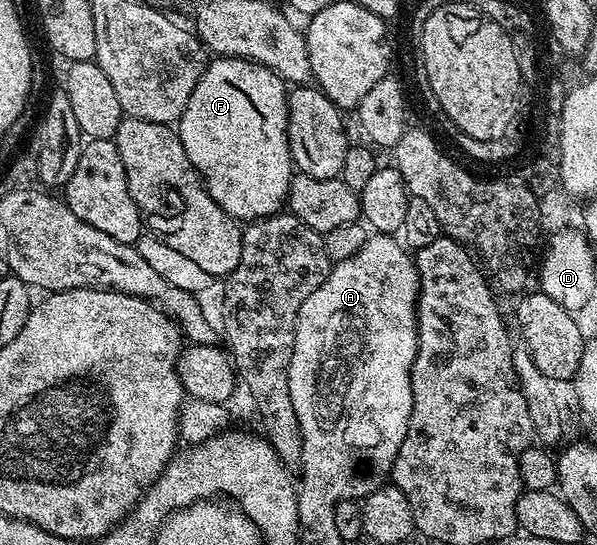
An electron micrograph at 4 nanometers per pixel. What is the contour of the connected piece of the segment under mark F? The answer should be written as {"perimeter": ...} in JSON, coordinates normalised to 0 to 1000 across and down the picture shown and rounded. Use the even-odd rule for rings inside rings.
{"perimeter":[[[365,103],[347,119],[345,128],[328,154],[328,161],[322,161],[322,183],[315,183],[315,198],[308,198],[305,215],[295,226],[298,255],[308,264],[308,279],[315,279],[315,294],[322,294],[322,301],[332,312],[332,323],[337,327],[338,336],[345,339],[345,350],[352,354],[355,367],[362,367],[362,374],[369,374],[369,382],[375,382],[375,389],[382,389],[407,409],[417,411],[427,400],[446,400],[451,393],[467,391],[474,383],[486,354],[489,292],[486,288],[486,259],[479,240],[482,235],[481,178],[481,152],[474,149],[462,130],[415,108]]]}

